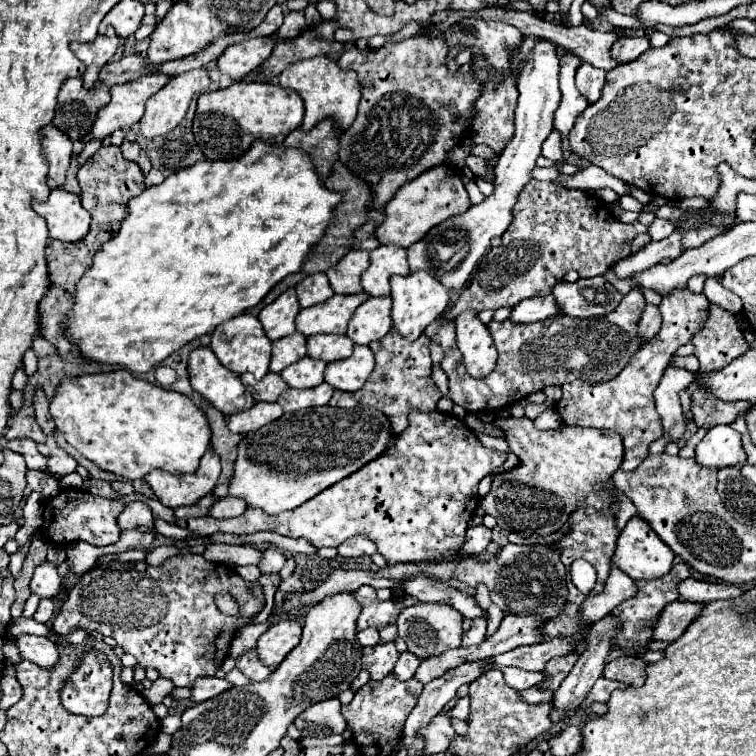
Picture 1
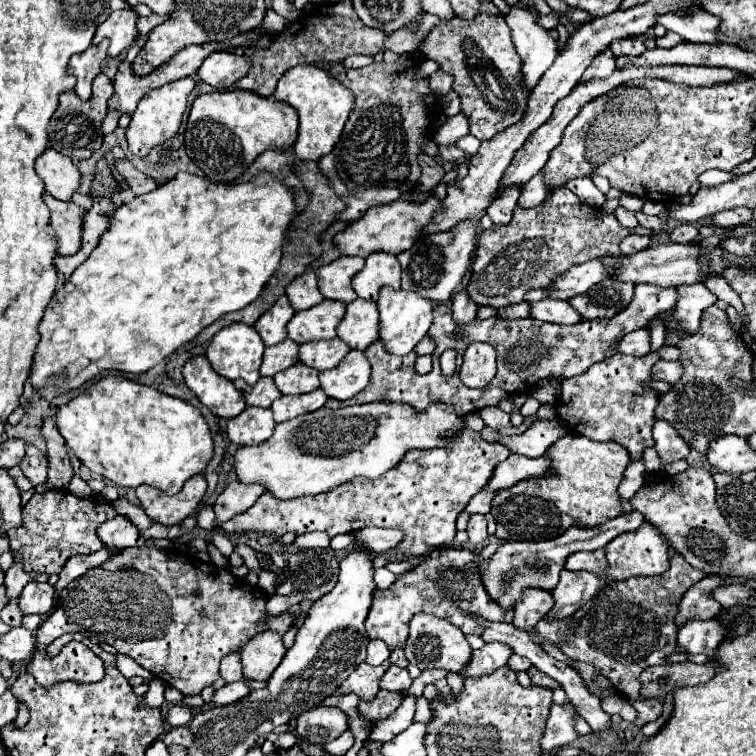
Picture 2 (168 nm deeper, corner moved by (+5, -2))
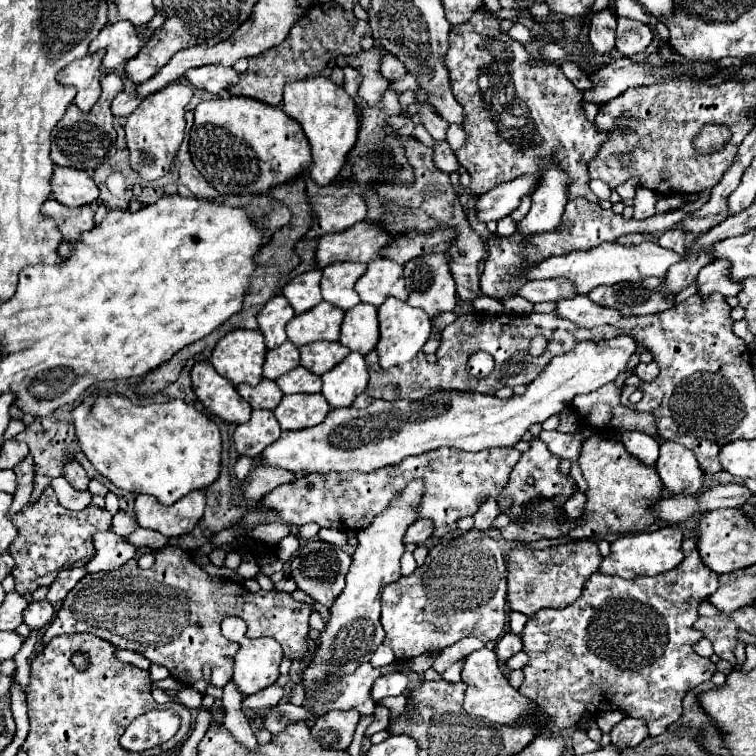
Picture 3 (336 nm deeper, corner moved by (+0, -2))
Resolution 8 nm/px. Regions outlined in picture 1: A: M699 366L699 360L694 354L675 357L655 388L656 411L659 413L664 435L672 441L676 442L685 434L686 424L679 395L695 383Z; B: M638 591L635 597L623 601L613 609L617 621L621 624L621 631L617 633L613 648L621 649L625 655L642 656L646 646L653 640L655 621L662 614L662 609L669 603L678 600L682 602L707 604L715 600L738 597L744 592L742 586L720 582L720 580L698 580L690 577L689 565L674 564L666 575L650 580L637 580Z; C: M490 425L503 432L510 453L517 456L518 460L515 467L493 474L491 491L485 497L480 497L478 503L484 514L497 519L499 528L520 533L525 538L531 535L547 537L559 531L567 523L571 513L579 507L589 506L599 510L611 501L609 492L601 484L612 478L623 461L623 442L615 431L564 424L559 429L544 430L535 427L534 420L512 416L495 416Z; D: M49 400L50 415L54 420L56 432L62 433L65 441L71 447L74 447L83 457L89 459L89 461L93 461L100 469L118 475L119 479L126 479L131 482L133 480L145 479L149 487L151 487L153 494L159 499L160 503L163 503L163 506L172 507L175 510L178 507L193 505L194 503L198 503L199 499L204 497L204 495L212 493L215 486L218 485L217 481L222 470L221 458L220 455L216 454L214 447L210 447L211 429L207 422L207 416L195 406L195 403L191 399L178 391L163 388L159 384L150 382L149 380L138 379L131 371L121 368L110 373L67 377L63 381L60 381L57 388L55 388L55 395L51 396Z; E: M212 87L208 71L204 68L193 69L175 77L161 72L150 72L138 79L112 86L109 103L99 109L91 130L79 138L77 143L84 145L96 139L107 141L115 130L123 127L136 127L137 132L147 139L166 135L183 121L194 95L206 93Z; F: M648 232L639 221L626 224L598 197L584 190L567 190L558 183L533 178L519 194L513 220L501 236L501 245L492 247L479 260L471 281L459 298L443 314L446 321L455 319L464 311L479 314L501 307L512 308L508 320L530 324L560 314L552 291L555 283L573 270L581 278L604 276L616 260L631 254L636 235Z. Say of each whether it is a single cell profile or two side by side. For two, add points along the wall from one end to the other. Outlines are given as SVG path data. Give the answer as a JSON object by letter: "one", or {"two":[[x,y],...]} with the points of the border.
{"A":{"two":[[673,361],[676,365],[691,370],[696,374]]},"B":{"two":[[689,577],[684,578],[677,585],[678,599]]},"C":"one","D":{"two":[[209,447],[191,473],[171,473],[162,469],[152,469],[144,478]]},"E":{"two":[[170,77],[146,101],[144,112],[136,127]]},"F":{"two":[[549,293],[525,298],[512,308]]}}

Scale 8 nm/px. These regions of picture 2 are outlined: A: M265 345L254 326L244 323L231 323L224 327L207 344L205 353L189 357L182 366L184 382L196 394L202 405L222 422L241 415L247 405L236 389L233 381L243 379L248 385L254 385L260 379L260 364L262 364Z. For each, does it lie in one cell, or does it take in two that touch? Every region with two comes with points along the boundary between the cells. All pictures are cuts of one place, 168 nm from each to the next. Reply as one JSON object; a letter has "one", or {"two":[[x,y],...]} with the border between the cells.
{"A":{"two":[[204,353],[209,365],[220,375],[232,382]]}}

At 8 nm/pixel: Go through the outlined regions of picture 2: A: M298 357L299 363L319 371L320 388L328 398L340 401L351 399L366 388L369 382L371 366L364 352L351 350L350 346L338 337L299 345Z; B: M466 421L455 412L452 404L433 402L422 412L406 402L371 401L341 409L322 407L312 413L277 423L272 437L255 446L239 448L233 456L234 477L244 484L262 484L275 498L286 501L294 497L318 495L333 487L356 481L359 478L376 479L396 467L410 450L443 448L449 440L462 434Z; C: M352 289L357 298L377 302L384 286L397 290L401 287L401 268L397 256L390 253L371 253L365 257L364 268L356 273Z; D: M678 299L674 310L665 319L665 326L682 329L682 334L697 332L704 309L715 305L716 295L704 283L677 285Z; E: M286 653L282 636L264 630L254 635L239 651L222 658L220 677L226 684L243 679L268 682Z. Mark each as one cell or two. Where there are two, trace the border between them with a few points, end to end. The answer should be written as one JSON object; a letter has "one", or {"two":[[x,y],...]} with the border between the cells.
{"A":{"two":[[351,350],[336,366],[319,372]]},"B":"one","C":"one","D":"one","E":{"two":[[239,651],[241,675],[243,678]]}}

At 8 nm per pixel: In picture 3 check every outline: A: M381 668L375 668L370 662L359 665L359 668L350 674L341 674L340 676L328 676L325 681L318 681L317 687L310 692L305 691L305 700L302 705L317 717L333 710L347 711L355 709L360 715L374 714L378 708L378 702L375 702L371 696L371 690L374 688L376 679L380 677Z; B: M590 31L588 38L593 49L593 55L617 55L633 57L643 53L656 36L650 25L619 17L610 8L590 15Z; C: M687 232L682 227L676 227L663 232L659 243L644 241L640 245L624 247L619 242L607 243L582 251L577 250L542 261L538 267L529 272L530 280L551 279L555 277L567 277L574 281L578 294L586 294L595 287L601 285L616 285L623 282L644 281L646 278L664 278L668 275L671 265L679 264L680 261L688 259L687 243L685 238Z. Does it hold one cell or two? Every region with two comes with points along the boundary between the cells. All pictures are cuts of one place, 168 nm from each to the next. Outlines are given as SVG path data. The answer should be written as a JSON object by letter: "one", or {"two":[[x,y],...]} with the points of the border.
{"A":"one","B":{"two":[[617,16],[615,28],[616,52]]},"C":{"two":[[657,243],[680,253],[686,253]]}}

